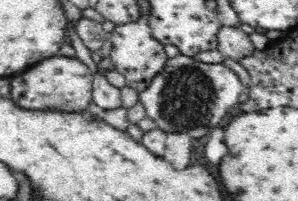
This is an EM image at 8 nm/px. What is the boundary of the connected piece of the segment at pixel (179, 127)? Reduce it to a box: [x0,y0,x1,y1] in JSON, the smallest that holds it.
[138,55,244,138]

